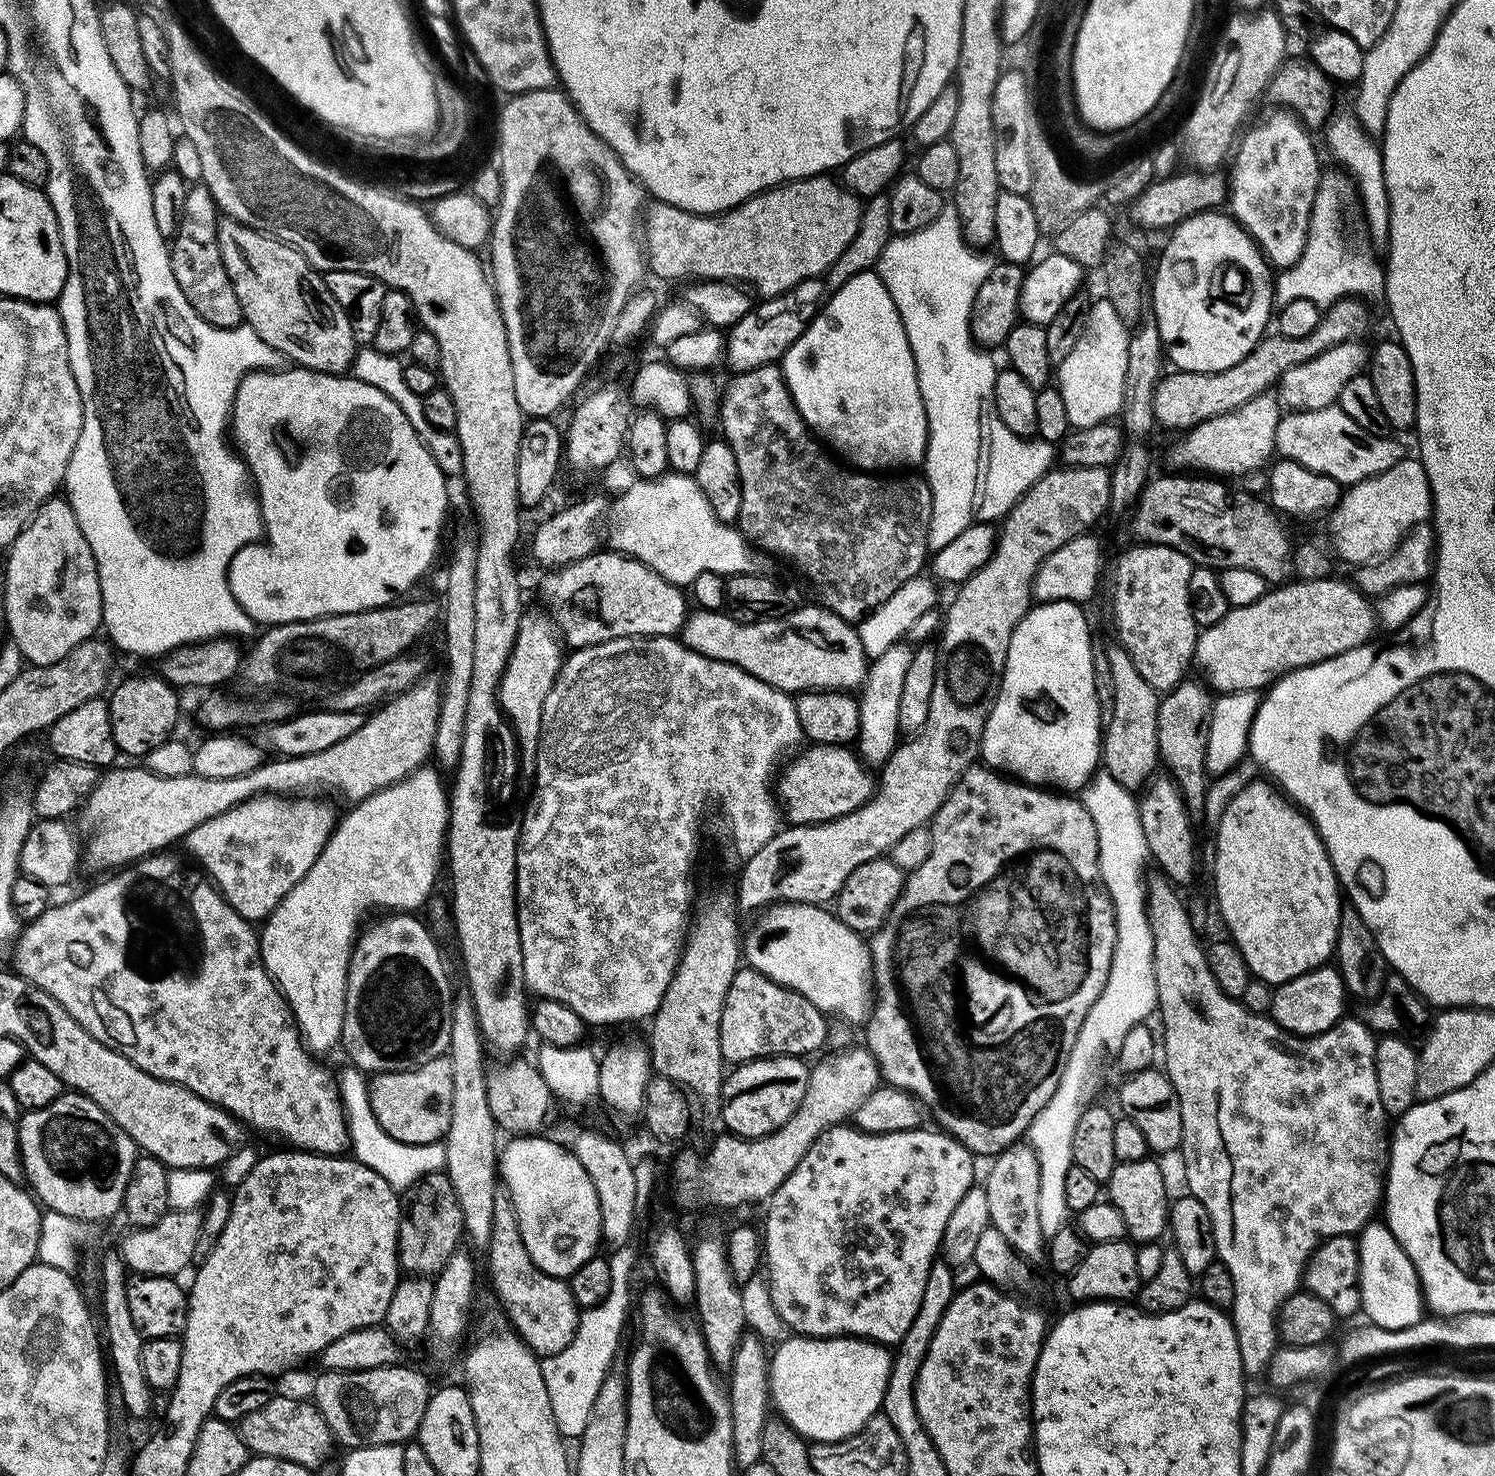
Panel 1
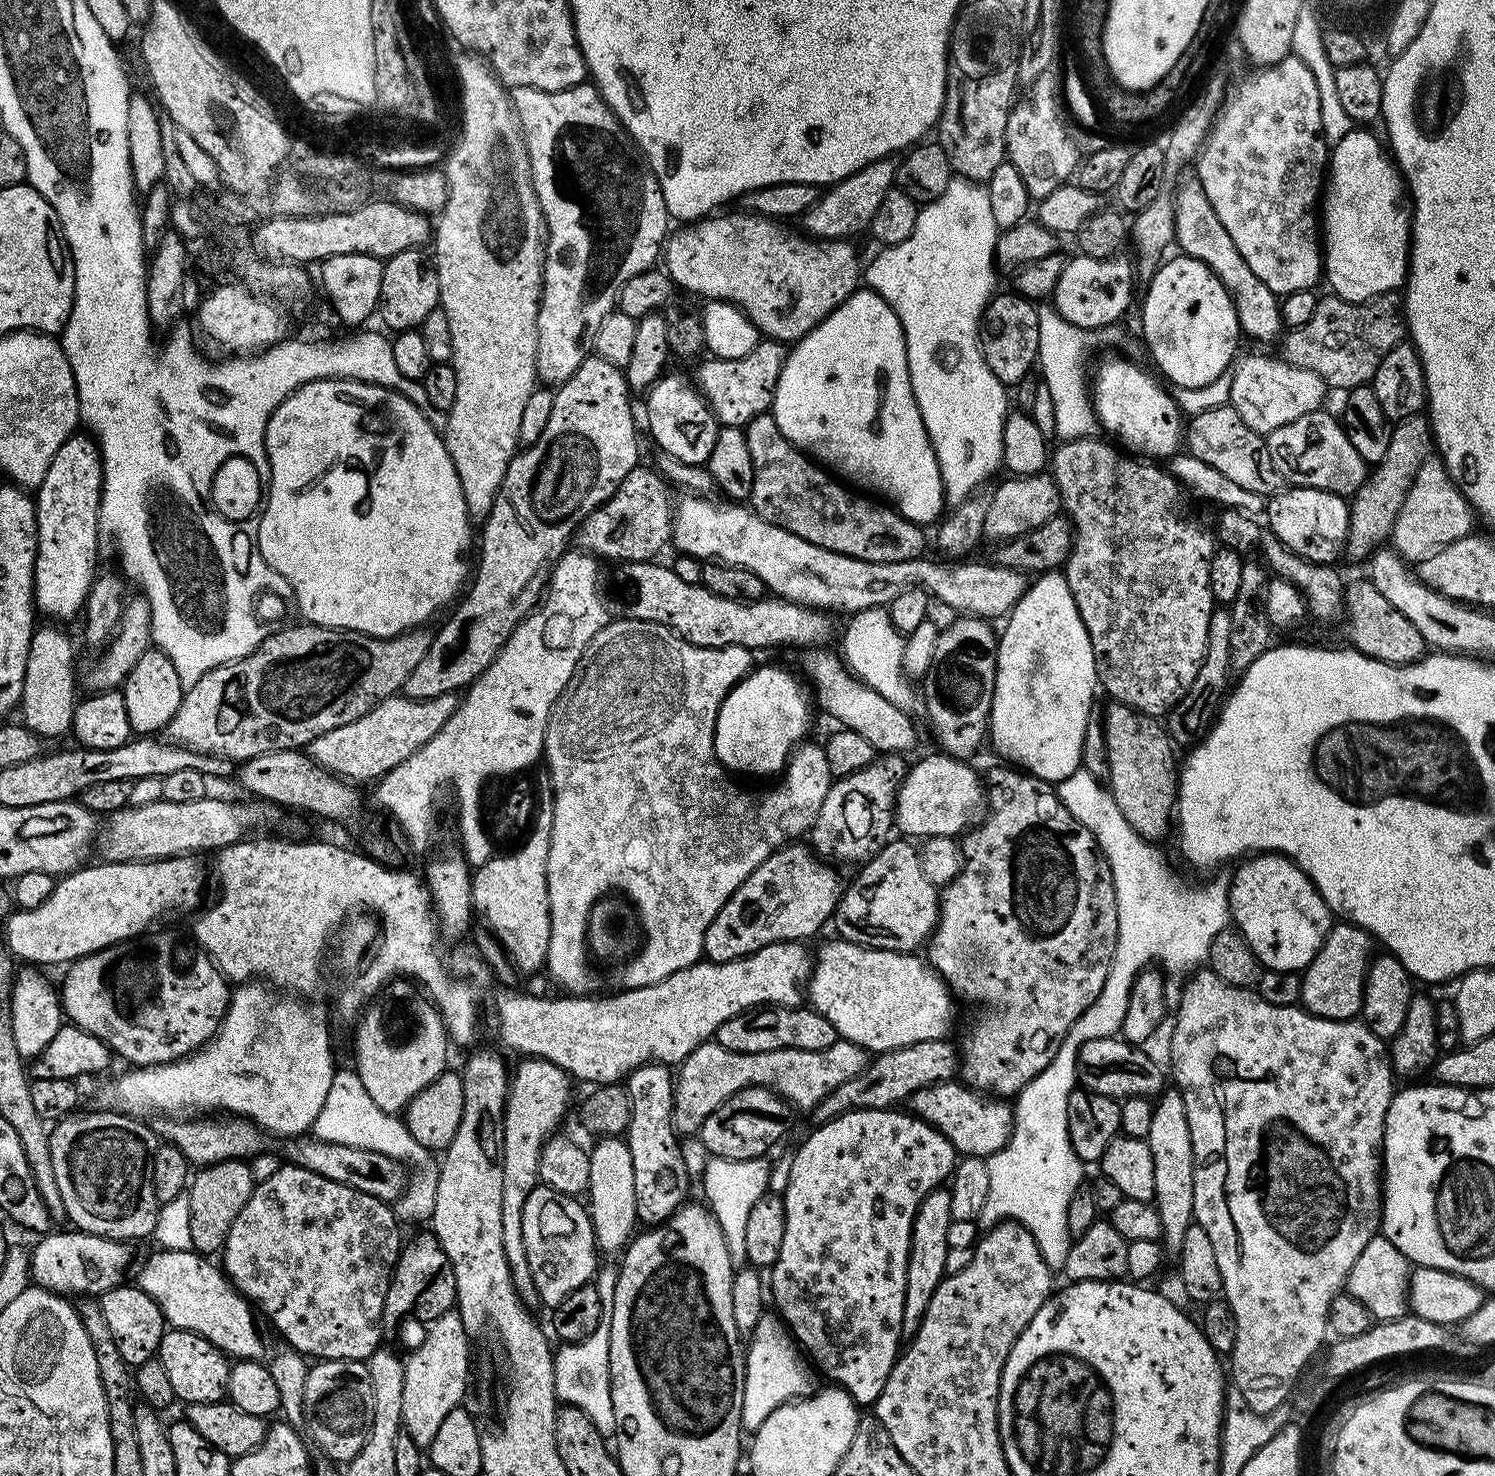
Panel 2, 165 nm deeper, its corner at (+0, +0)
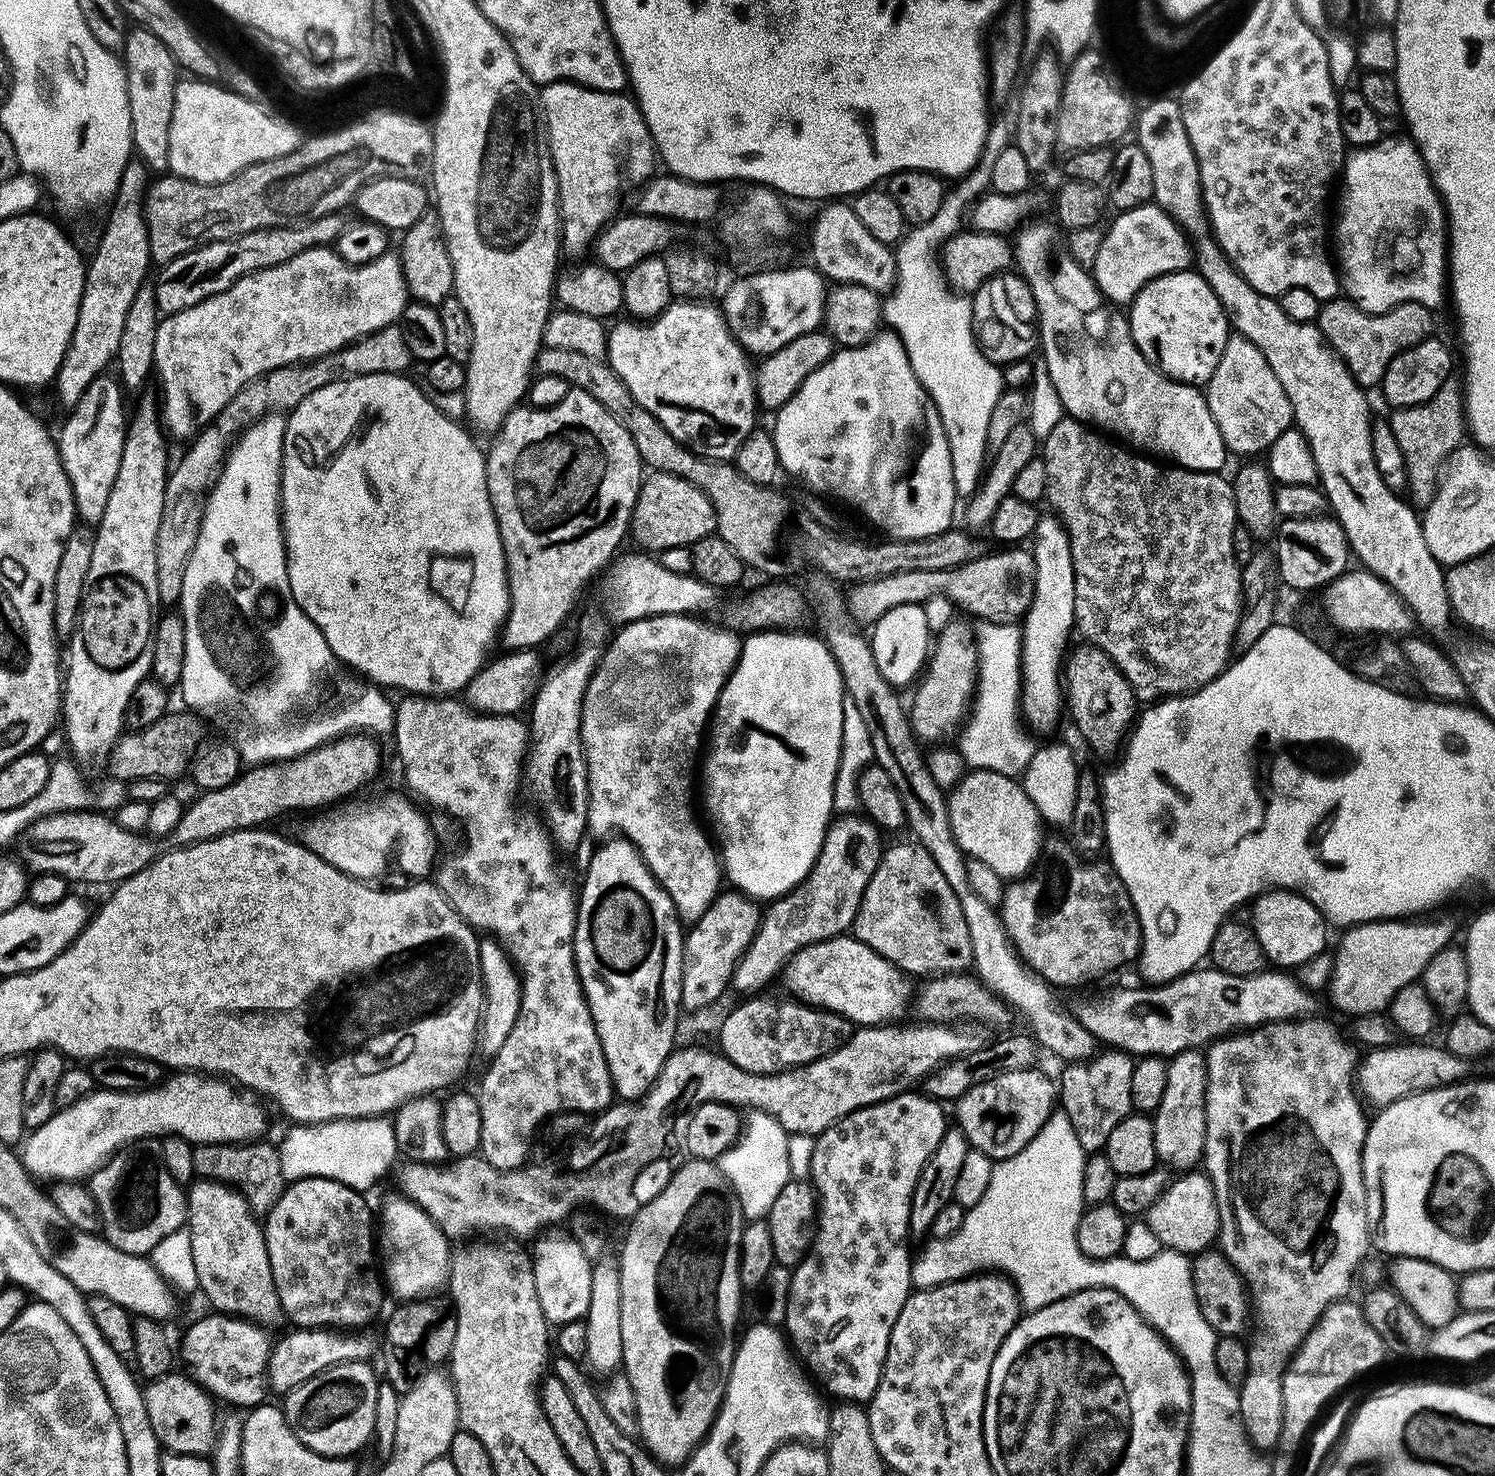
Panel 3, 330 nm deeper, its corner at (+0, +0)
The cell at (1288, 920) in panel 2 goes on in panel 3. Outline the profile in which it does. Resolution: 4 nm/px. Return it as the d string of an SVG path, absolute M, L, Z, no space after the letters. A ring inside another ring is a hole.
M1273 890L1264 892L1251 901L1252 920L1250 927L1262 942L1262 950L1268 955L1273 965L1284 970L1295 970L1306 958L1314 958L1314 954L1325 951L1329 929L1326 921L1314 905L1305 896L1296 892Z

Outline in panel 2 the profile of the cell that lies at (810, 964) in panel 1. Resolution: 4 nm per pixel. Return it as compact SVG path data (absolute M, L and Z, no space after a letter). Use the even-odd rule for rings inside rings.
M831 938L820 949L815 949L814 963L812 965L812 974L808 978L806 985L806 1000L815 1011L822 1013L830 1022L830 1026L834 1026L837 1037L841 1040L849 1040L852 1044L867 1050L872 1054L889 1052L895 1048L902 1046L910 1046L914 1042L926 1042L927 1040L943 1040L949 1035L948 1027L952 1024L952 1000L953 993L939 974L932 968L932 965L919 960L919 955L909 954L907 952L891 952L890 950L882 950L881 948L863 948L860 944L852 944L848 940L839 938Z

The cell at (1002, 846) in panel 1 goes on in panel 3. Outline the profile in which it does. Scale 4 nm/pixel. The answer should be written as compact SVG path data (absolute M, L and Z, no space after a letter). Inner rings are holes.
M1067 839L1051 840L1043 849L1039 867L1031 874L1009 883L1004 890L1004 900L998 906L1000 921L1008 931L1017 956L1053 986L1084 984L1131 960L1133 963L1139 957L1144 939L1140 919L1122 878L1118 878L1118 874L1112 870L1111 863L1099 864L1099 859L1077 856Z

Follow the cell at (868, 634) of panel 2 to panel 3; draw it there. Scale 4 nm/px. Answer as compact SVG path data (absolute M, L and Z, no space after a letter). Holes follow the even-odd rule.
M986 623L975 627L979 670L976 699L958 736L958 751L971 769L986 769L1013 778L1023 775L1038 747L1022 728L1023 629L1017 624Z

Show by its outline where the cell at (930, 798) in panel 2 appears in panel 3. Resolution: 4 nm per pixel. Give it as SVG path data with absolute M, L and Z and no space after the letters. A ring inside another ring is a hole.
M975 769L964 775L960 783L947 793L947 797L950 828L954 830L954 838L965 857L986 862L986 866L990 866L994 874L1005 878L1023 878L1033 871L1034 865L1041 859L1046 835L1044 836L1045 829L1038 810L1034 802L1030 802L1019 779L986 769Z

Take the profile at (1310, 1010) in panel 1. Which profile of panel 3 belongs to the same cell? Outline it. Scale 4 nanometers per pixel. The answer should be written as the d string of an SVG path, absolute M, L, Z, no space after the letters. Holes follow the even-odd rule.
M1410 918L1398 920L1371 920L1365 924L1353 924L1340 940L1340 945L1334 948L1332 957L1332 977L1326 989L1326 996L1332 999L1332 1004L1340 1012L1345 1012L1348 1018L1358 1016L1374 1016L1383 1013L1391 1006L1395 995L1402 986L1415 983L1426 965L1438 950L1447 947L1453 940L1454 926L1448 920L1428 920L1432 918Z

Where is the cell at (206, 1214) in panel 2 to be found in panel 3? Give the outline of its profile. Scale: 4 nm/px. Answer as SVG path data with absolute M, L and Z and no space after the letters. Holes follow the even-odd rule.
M241 1142L239 1144L197 1144L192 1149L196 1176L229 1184L242 1194L254 1214L266 1214L278 1202L286 1181L282 1174L280 1150L275 1143Z

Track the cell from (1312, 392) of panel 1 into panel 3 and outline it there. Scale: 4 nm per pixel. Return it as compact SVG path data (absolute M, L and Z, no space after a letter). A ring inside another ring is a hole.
M1229 335L1226 350L1222 350L1222 358L1218 358L1218 366L1214 366L1214 374L1208 379L1206 399L1214 422L1218 422L1222 442L1229 453L1244 456L1240 458L1267 453L1277 438L1294 424L1290 398L1282 390L1282 382L1270 370L1270 362L1262 358L1262 350L1244 336Z

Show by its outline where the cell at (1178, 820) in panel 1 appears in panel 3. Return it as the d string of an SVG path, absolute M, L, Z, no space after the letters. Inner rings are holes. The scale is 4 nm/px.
M1087 642L1081 645L1069 651L1062 670L1066 712L1072 715L1081 738L1098 755L1115 757L1134 727L1138 701L1129 680L1104 651Z

